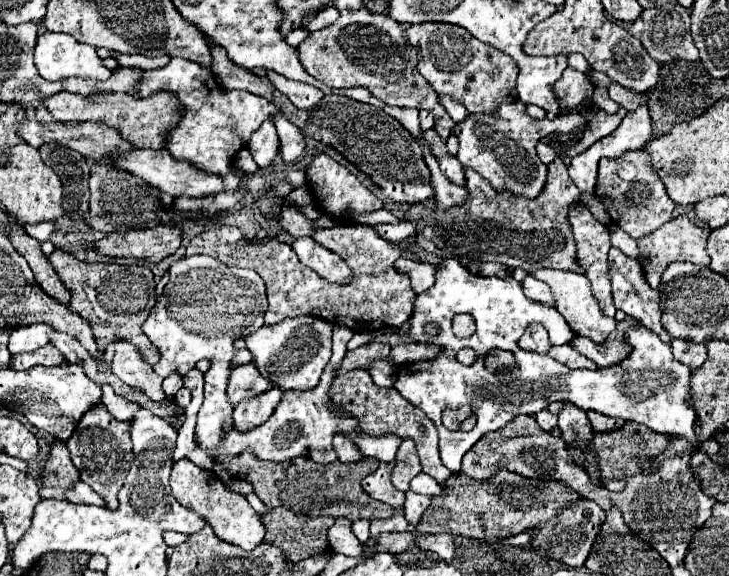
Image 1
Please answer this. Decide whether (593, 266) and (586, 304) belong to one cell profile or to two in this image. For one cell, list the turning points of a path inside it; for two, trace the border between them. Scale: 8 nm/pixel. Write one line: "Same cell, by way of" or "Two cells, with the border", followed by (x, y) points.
Two cells, with the border (583, 274), (590, 282), (591, 292), (594, 294), (602, 313), (614, 318)

